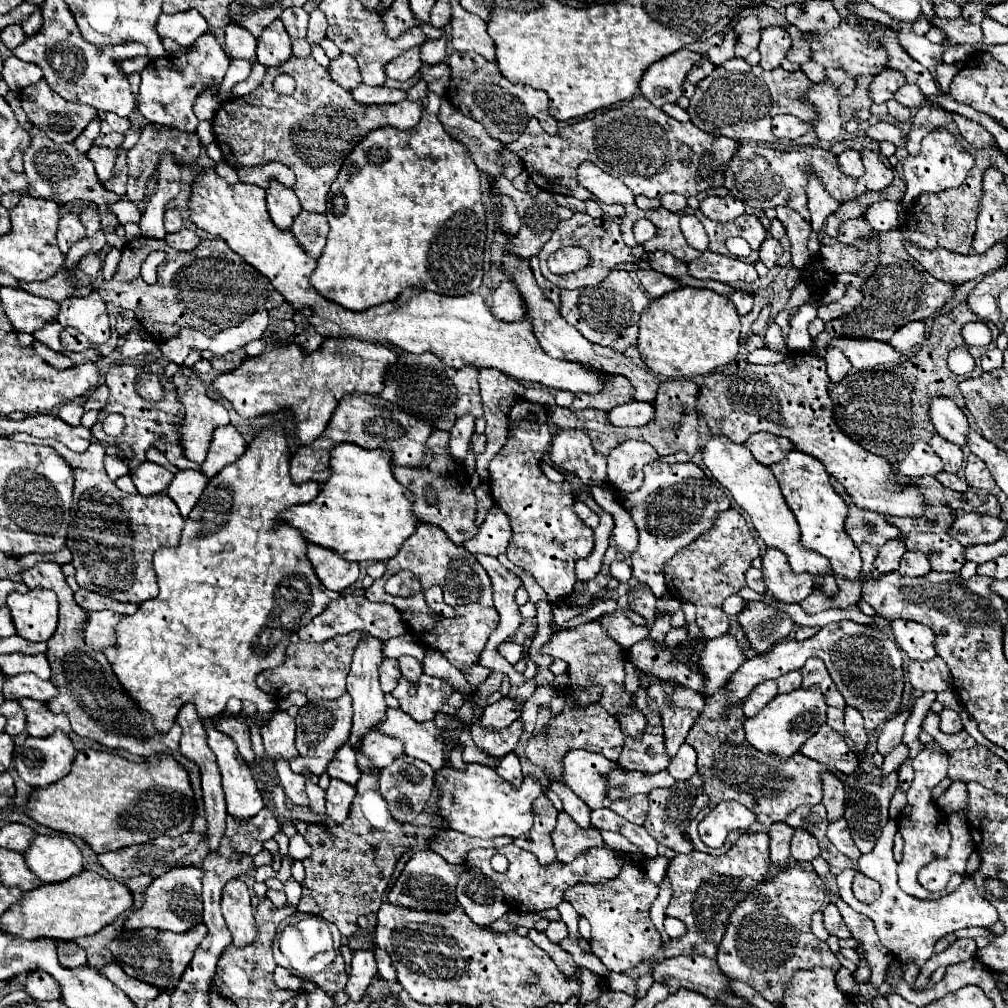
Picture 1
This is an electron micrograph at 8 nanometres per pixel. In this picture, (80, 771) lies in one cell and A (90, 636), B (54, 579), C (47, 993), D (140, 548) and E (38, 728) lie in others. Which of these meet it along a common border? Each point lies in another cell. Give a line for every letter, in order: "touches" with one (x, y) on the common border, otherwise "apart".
A: apart
B: touches (160, 754)
C: apart
D: apart
E: apart

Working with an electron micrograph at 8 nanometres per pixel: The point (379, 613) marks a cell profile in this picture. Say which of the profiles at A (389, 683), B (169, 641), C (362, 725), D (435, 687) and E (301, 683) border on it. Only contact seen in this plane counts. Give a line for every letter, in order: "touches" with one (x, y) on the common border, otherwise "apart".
A: apart
B: touches (319, 614)
C: touches (374, 636)
D: apart
E: touches (332, 637)

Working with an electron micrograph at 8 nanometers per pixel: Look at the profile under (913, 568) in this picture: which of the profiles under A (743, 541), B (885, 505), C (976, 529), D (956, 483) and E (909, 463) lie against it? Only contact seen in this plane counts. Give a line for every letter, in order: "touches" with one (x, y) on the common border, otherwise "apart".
A: apart
B: apart
C: apart
D: apart
E: apart

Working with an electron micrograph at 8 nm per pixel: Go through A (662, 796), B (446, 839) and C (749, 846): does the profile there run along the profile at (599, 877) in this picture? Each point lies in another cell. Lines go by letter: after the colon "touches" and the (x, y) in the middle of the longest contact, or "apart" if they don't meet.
A: apart
B: touches (484, 848)
C: apart

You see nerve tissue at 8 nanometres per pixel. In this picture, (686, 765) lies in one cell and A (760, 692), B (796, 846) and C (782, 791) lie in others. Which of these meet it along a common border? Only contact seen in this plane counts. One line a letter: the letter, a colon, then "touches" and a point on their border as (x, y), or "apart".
A: apart
B: apart
C: touches (695, 751)

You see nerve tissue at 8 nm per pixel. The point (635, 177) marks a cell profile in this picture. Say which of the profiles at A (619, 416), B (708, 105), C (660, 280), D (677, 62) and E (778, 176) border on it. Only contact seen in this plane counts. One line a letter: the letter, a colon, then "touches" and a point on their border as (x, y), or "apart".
A: apart
B: touches (712, 133)
C: apart
D: touches (649, 100)
E: touches (730, 156)

